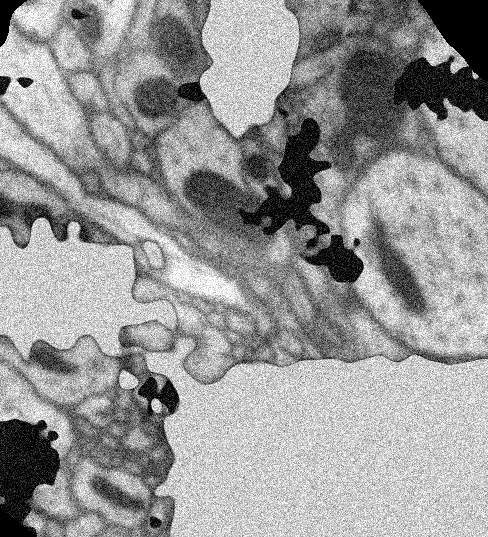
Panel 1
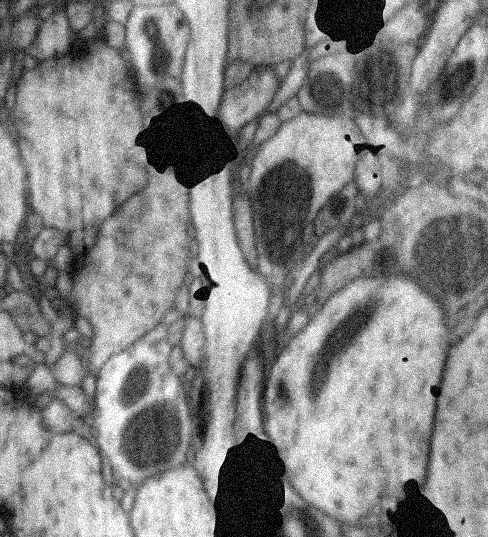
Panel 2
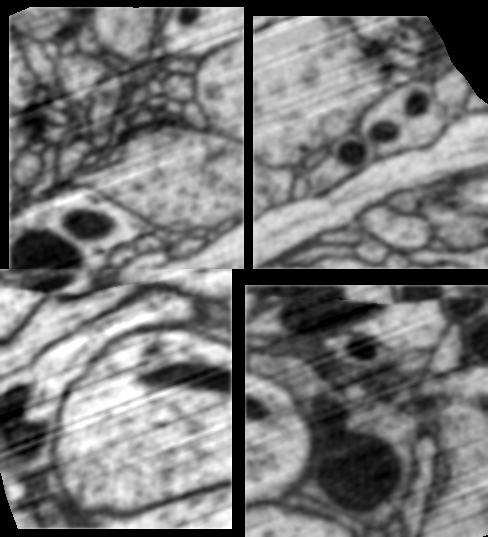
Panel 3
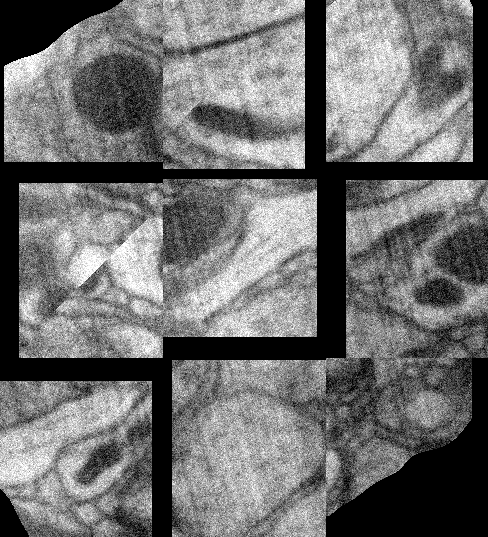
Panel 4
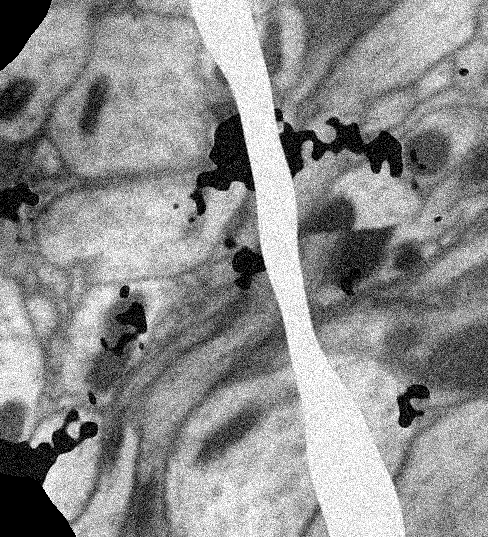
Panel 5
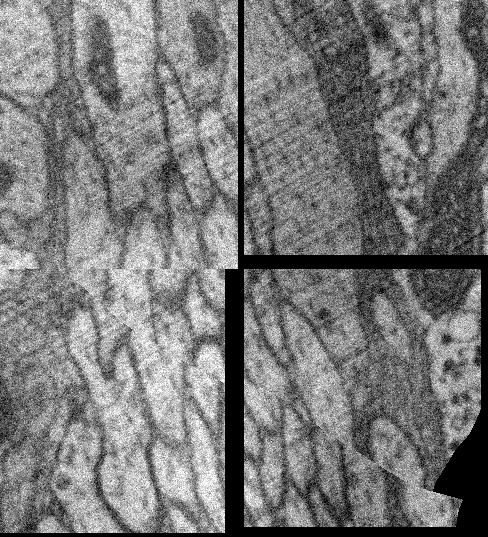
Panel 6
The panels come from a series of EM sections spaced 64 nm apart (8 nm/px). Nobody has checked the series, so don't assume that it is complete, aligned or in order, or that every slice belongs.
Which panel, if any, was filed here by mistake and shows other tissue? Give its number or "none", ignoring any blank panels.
6

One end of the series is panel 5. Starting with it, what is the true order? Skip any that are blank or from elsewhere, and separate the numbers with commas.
5, 1, 3, 2, 4

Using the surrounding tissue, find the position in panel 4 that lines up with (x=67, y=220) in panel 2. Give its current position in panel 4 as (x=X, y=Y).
(x=313, y=433)

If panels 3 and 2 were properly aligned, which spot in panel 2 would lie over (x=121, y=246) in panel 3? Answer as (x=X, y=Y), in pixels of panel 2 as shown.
(x=175, y=357)

